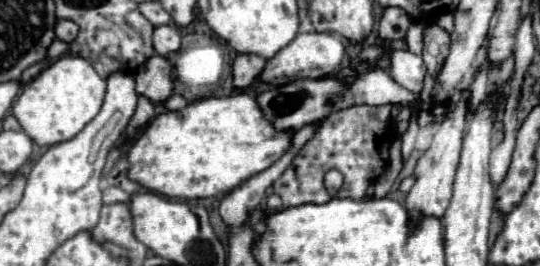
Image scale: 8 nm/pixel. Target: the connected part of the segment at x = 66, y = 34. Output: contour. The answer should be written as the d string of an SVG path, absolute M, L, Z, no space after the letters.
M67 19L59 21L57 27L55 27L57 39L61 39L61 41L65 41L65 43L71 43L71 41L77 37L77 31L79 31L79 27L77 27L73 21L67 21Z

